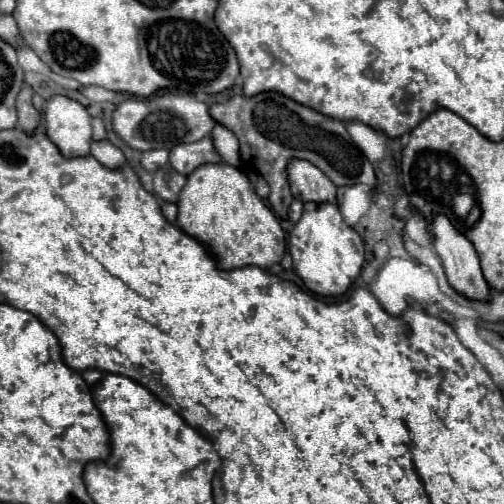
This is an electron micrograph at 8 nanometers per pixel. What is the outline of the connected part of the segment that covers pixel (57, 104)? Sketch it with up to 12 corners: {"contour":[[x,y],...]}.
{"contour":[[67,97],[45,103],[45,131],[65,159],[89,155],[91,117]]}

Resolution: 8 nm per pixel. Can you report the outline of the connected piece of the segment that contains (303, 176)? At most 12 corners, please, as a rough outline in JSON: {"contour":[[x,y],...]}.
{"contour":[[309,161],[289,163],[295,199],[337,201],[337,187]]}

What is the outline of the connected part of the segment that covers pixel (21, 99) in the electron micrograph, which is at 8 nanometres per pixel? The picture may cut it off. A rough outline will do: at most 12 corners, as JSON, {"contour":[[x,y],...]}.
{"contour":[[31,87],[17,97],[17,127],[33,135],[43,115],[33,107]]}

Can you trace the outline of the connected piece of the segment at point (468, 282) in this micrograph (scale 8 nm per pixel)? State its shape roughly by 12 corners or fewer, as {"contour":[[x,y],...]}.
{"contour":[[443,215],[435,251],[449,285],[471,301],[489,301],[479,257]]}

